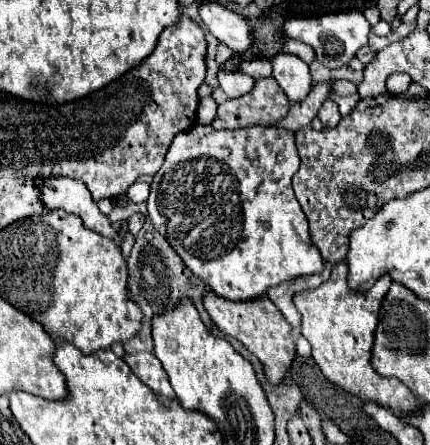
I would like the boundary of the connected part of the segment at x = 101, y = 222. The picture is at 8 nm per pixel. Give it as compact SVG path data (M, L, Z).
M60 177L60 179L50 179L48 183L40 183L40 187L44 205L48 209L64 209L66 213L80 215L84 227L102 237L116 239L118 231L112 227L110 219L104 213L100 213L88 187L82 181Z

